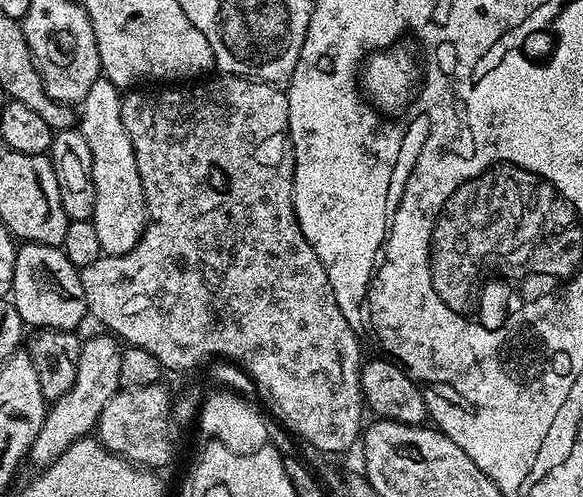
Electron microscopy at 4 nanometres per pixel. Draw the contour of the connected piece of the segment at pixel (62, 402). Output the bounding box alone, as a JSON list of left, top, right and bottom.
[27,334,122,469]

